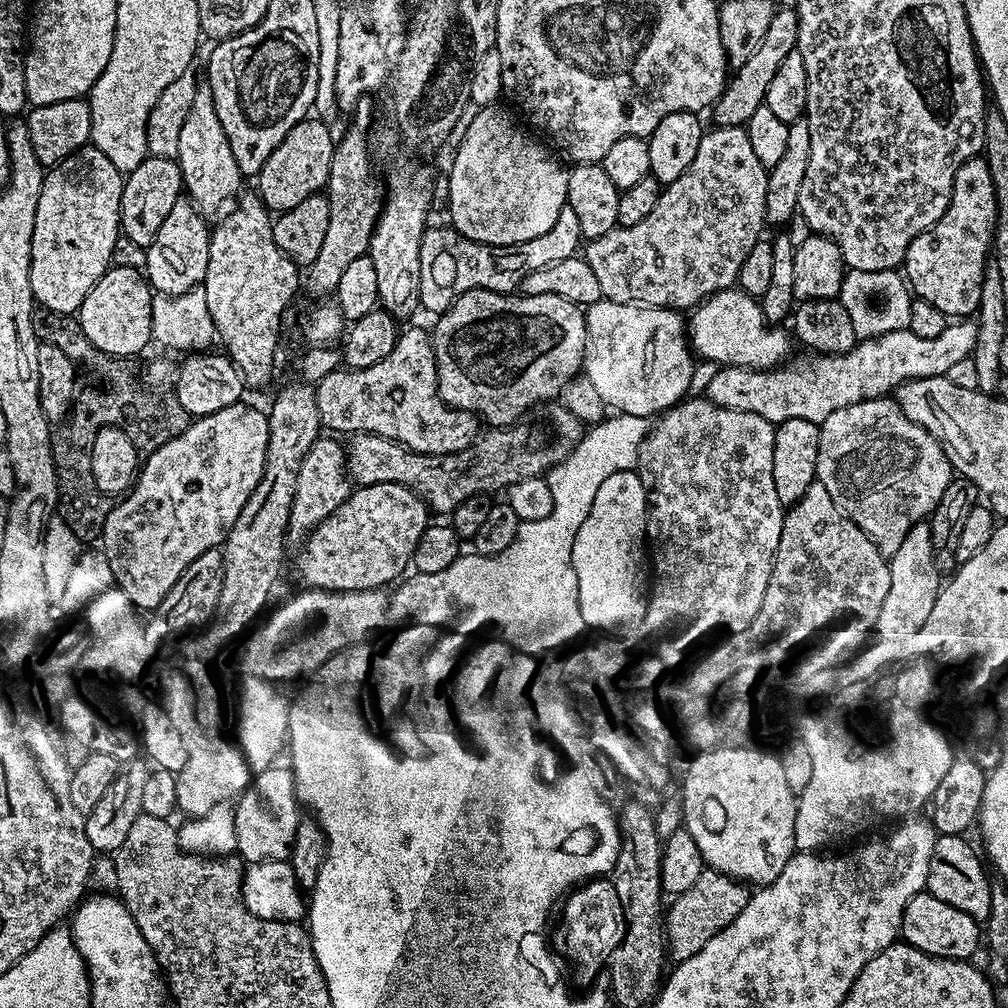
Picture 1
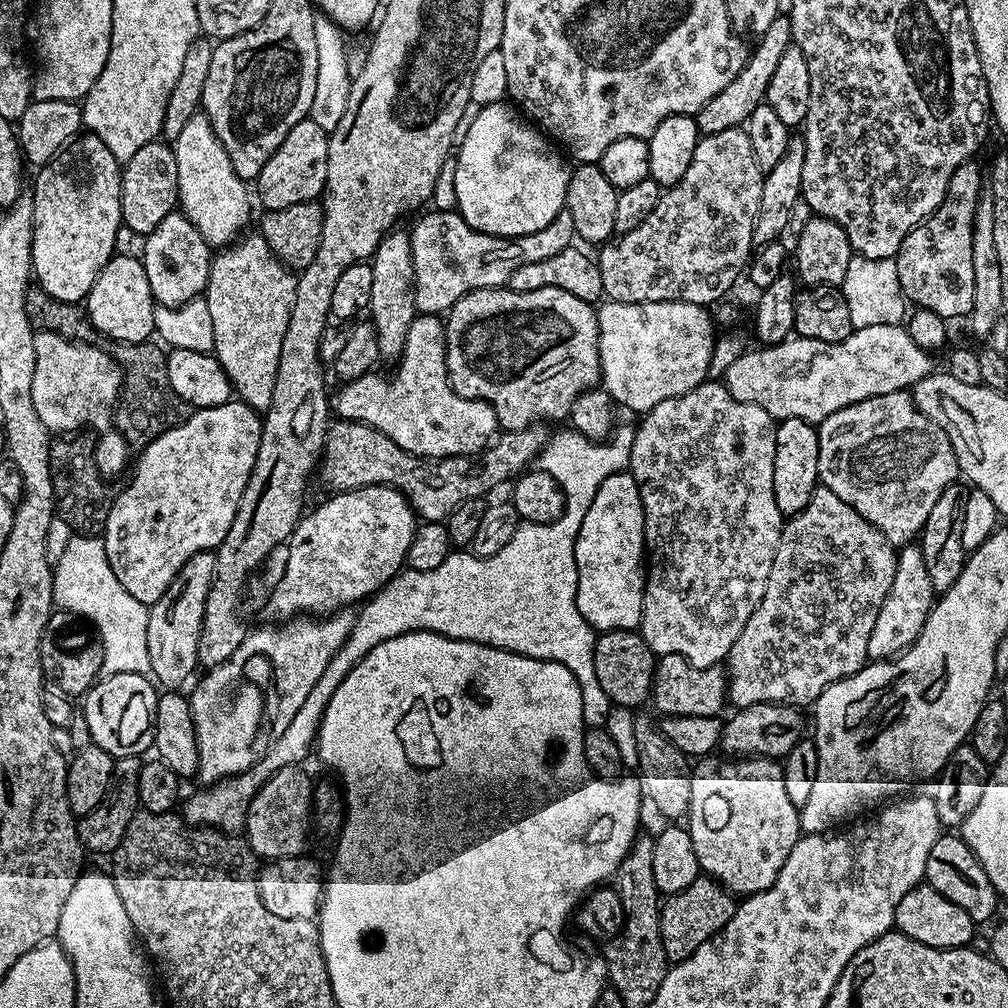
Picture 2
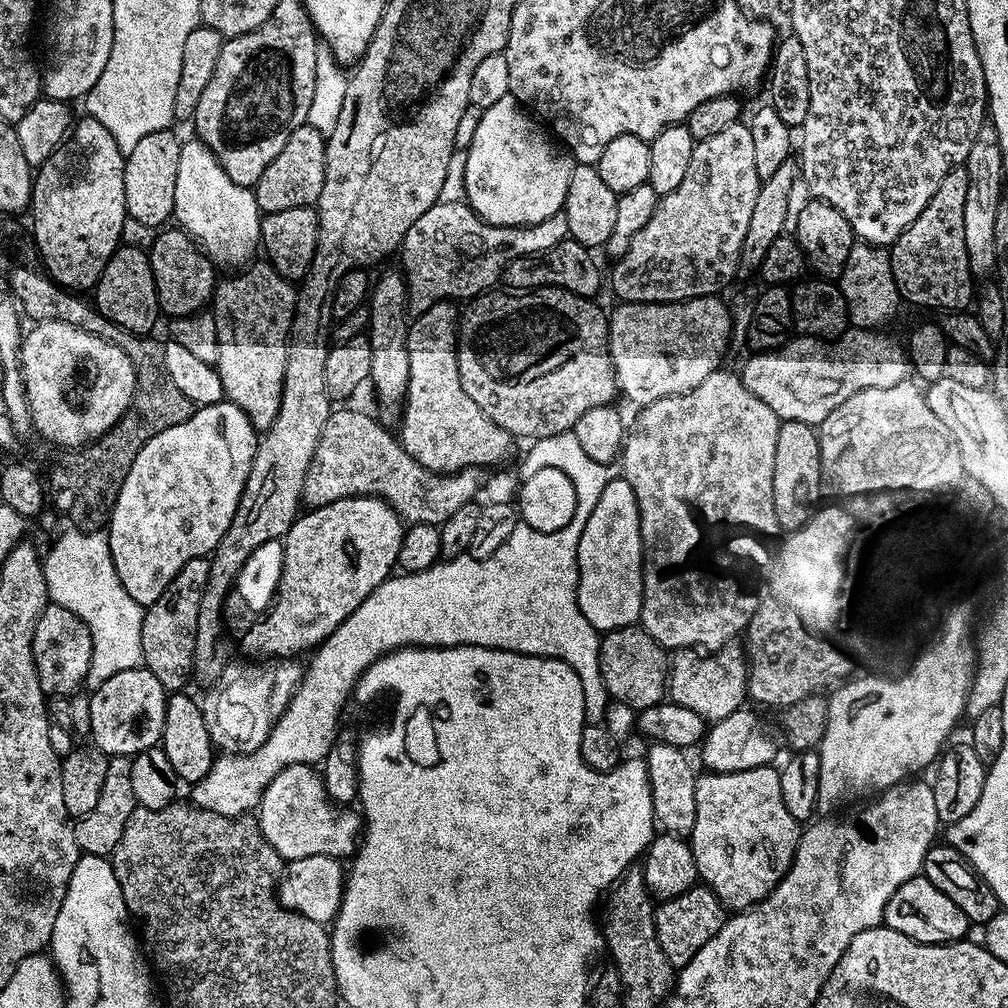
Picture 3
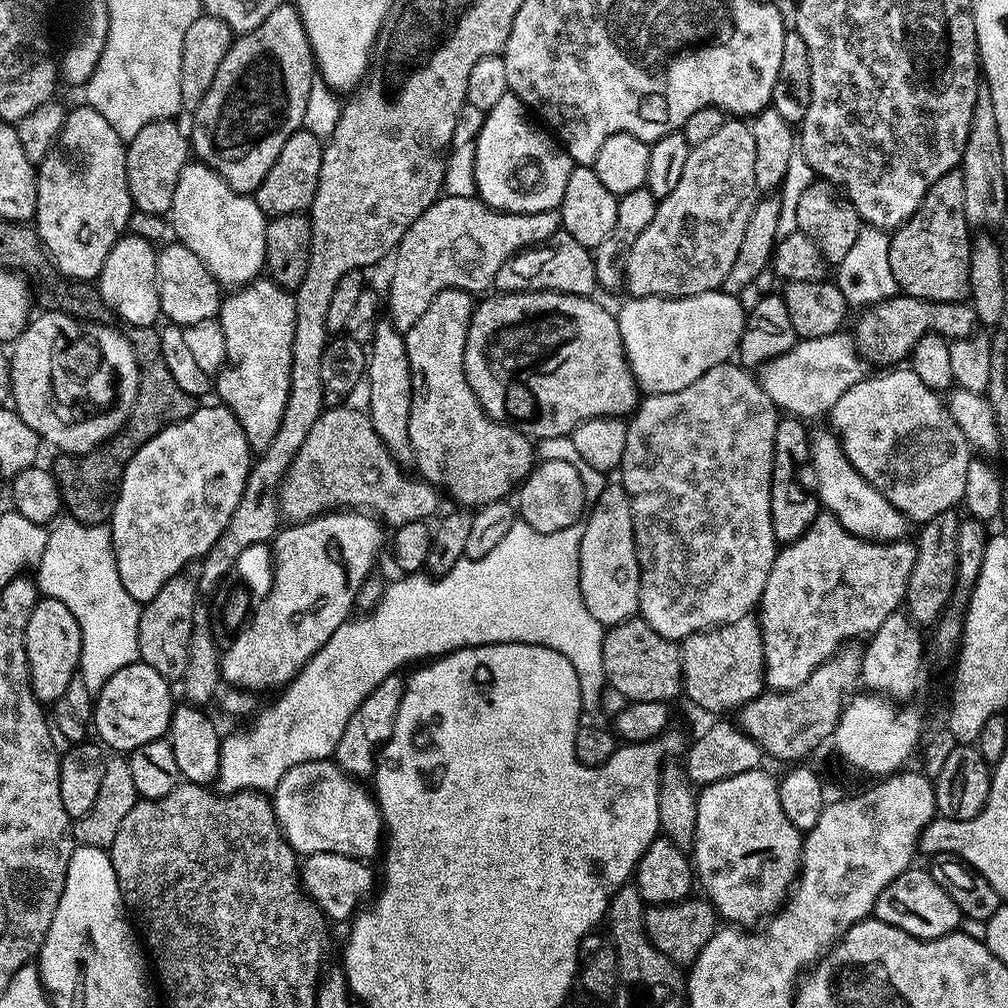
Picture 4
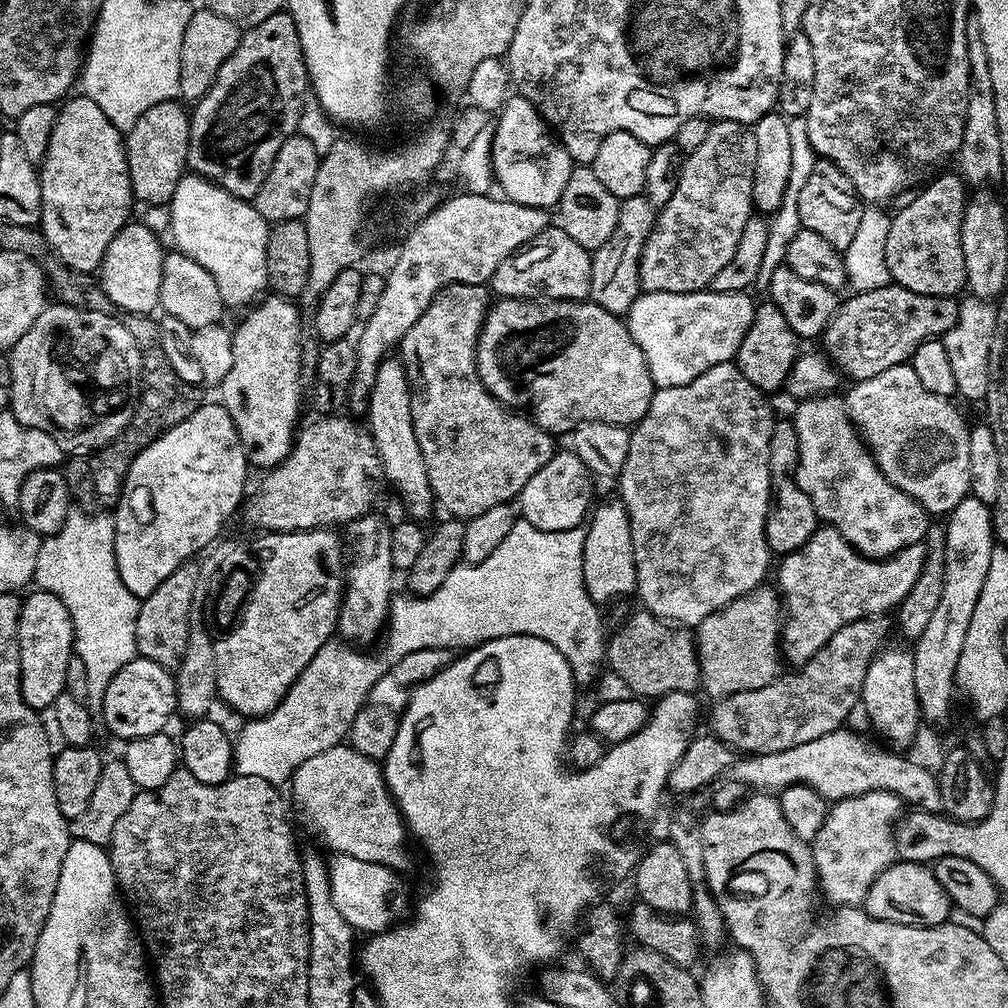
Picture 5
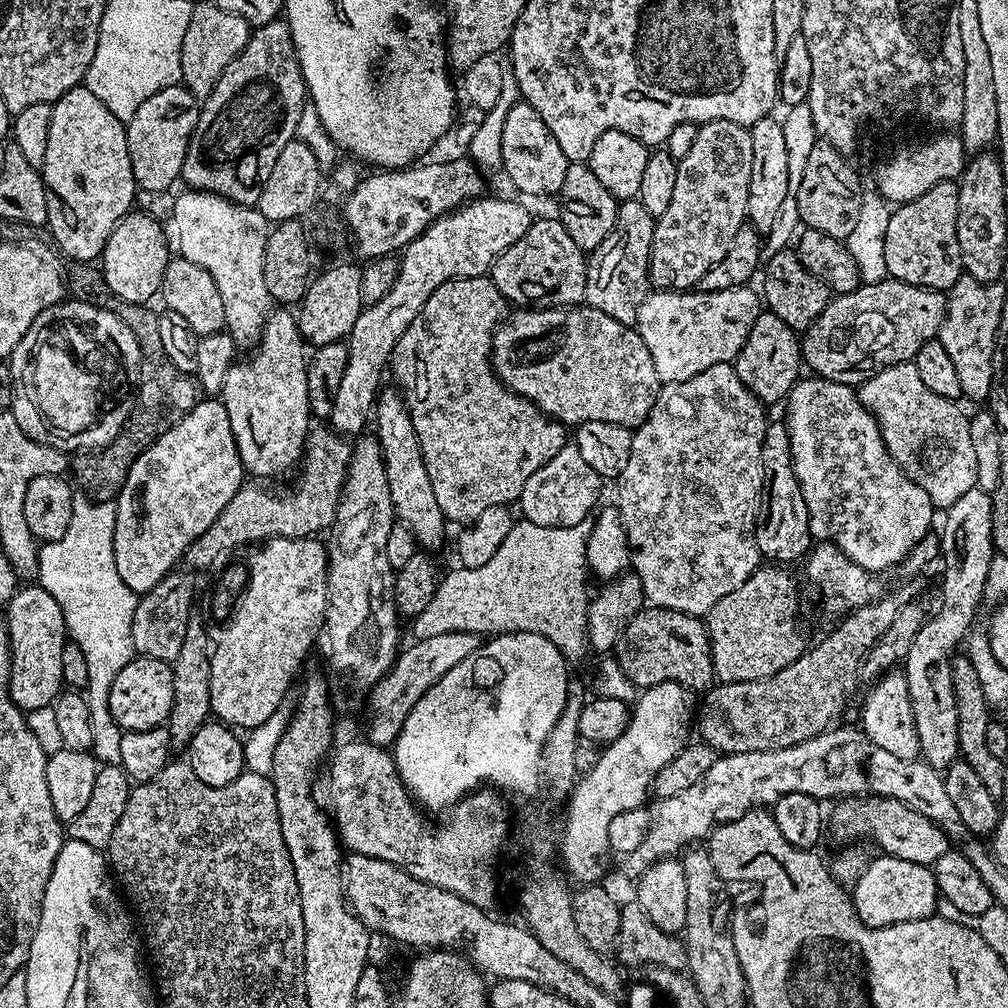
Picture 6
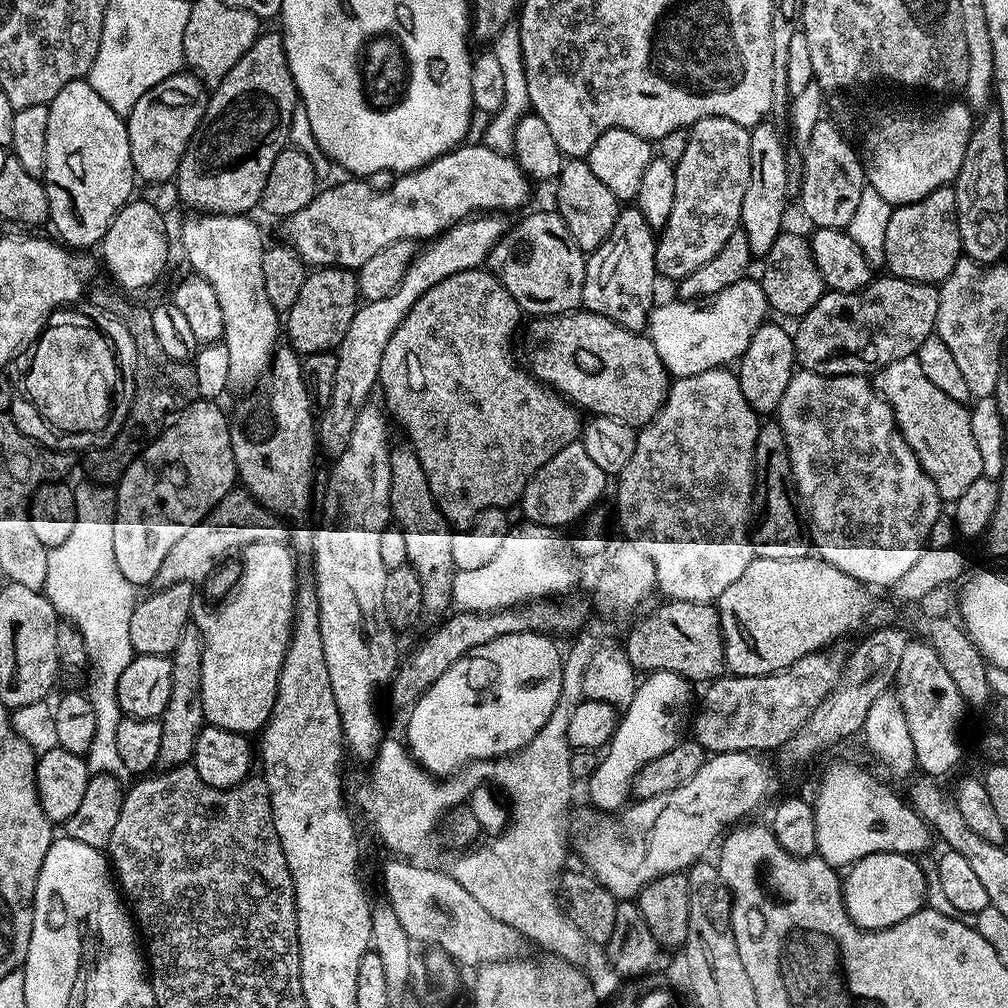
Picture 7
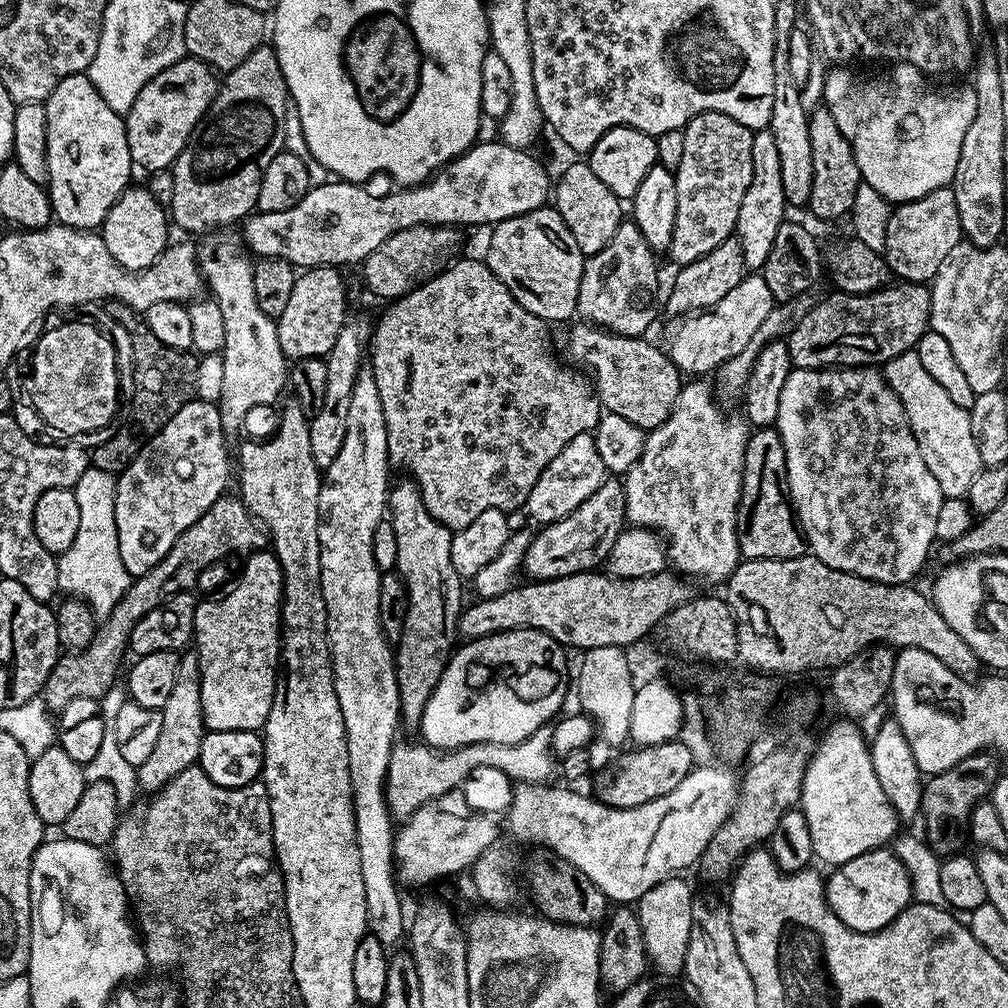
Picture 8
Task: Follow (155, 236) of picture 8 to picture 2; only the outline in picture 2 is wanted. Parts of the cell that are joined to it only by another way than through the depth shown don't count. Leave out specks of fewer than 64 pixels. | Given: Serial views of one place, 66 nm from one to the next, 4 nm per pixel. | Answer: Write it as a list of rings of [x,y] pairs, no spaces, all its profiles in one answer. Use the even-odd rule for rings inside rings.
[[[114,254],[106,262],[106,266],[102,266],[94,286],[87,294],[86,319],[101,337],[109,336],[109,341],[117,344],[142,344],[155,333],[154,314],[157,307],[156,299],[153,298],[150,290],[150,278],[146,278],[143,260]]]

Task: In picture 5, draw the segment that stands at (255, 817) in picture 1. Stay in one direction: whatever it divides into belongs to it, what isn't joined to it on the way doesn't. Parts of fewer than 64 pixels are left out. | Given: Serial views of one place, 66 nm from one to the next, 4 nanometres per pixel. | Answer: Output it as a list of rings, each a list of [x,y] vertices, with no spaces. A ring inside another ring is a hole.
[[[341,742],[336,744],[330,750],[322,750],[322,754],[314,754],[314,758],[306,758],[306,762],[302,762],[302,766],[298,766],[296,771],[290,777],[290,785],[292,784],[292,800],[290,796],[290,804],[296,807],[296,812],[300,815],[300,820],[313,832],[314,835],[320,836],[320,840],[329,848],[329,853],[350,854],[350,858],[362,858],[362,862],[378,862],[382,866],[391,868],[397,873],[404,874],[404,871],[412,864],[412,856],[408,853],[408,844],[410,845],[410,833],[405,825],[403,816],[400,815],[400,807],[396,804],[396,799],[388,792],[388,783],[384,781],[384,773],[381,765],[370,757],[363,756],[349,746],[347,743]]]

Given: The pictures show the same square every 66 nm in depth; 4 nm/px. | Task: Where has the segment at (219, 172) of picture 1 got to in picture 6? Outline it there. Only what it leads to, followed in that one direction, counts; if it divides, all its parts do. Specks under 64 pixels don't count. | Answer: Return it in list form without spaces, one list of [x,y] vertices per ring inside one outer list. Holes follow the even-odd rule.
[[[184,190],[184,193],[176,196],[170,217],[170,228],[174,233],[175,247],[176,244],[180,247],[179,255],[185,260],[194,262],[194,266],[202,266],[202,270],[206,270],[206,274],[214,278],[214,286],[218,286],[218,295],[222,298],[224,327],[237,349],[251,349],[260,341],[260,332],[264,329],[264,317],[270,308],[266,278],[262,274],[262,258],[270,222],[255,206],[231,204],[228,200],[215,196],[213,192]]]

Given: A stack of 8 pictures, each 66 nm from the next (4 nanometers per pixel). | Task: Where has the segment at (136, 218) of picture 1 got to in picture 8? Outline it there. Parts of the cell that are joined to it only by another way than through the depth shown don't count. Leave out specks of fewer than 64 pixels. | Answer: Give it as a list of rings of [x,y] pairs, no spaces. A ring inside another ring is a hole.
[[[191,58],[174,62],[150,78],[138,90],[138,98],[134,98],[134,106],[130,106],[124,122],[133,165],[137,169],[145,168],[148,174],[171,168],[187,146],[192,131],[208,113],[217,91],[218,76],[214,69]]]

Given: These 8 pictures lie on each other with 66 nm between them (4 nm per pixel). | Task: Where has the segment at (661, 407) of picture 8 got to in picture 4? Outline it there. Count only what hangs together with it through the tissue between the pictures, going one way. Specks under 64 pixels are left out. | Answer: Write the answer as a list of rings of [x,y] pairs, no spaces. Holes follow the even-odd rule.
[[[500,292],[496,296],[485,295],[484,301],[477,303],[472,310],[472,317],[468,323],[466,334],[466,350],[464,351],[464,369],[466,370],[466,382],[470,382],[470,390],[478,398],[482,410],[491,420],[511,422],[520,431],[537,441],[568,436],[572,434],[581,423],[600,417],[624,418],[636,411],[642,393],[636,387],[636,379],[632,368],[628,364],[628,356],[624,352],[624,343],[620,327],[613,313],[608,313],[602,305],[592,296],[575,296],[565,292]]]

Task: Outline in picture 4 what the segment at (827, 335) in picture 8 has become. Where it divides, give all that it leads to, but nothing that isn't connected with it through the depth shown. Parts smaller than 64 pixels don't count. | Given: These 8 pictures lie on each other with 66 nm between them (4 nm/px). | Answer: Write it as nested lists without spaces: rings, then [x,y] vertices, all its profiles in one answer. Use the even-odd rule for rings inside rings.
[[[897,294],[865,307],[859,314],[861,316],[856,320],[856,332],[854,331],[856,350],[869,365],[896,366],[907,361],[914,346],[918,346],[918,338],[931,332],[937,332],[941,338],[951,342],[973,335],[978,328],[971,303],[962,300],[930,302],[926,298]]]

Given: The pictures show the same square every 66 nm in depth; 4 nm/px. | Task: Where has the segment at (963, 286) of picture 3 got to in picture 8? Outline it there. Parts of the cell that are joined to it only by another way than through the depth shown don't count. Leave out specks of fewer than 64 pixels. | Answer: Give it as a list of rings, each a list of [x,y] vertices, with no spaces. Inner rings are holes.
[[[949,186],[893,207],[889,225],[886,226],[882,255],[893,277],[904,282],[924,284],[936,277],[946,258],[950,258],[950,250],[954,250],[954,246],[961,242],[958,207],[954,190]]]

